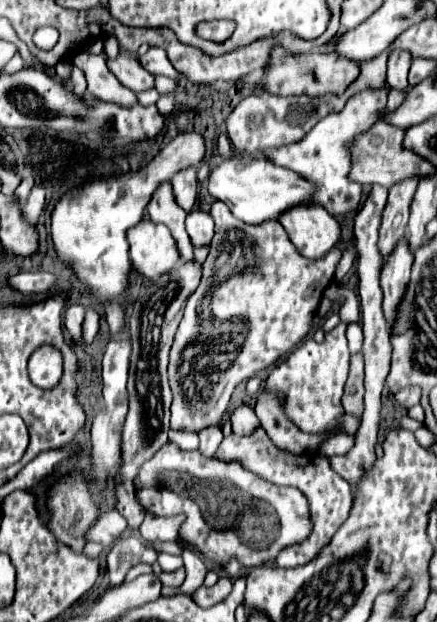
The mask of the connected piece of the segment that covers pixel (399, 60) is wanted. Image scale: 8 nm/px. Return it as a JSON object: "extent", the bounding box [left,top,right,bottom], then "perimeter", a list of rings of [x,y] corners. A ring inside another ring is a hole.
{"extent":[388,50,410,92],"perimeter":[[[394,50],[388,58],[388,88],[404,92],[408,88],[408,68],[410,68],[410,54]]]}

